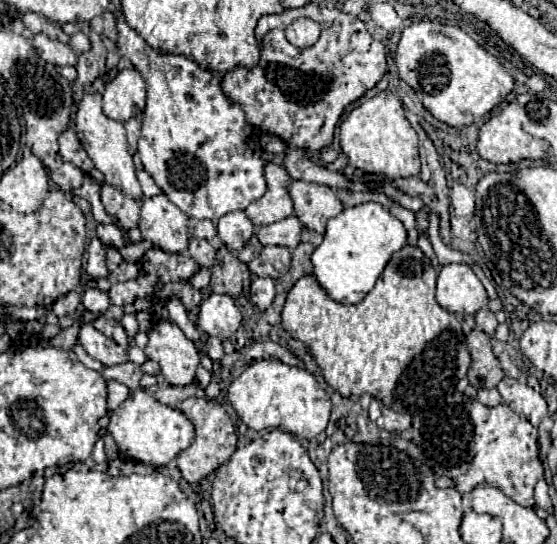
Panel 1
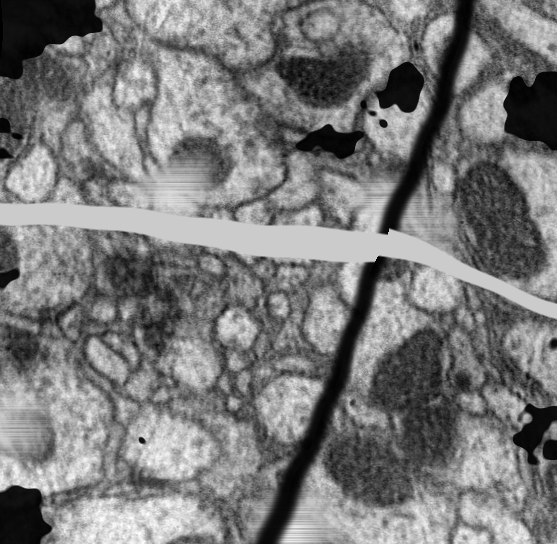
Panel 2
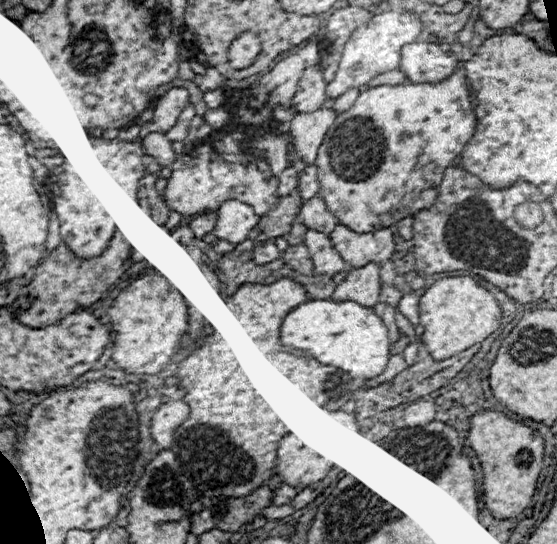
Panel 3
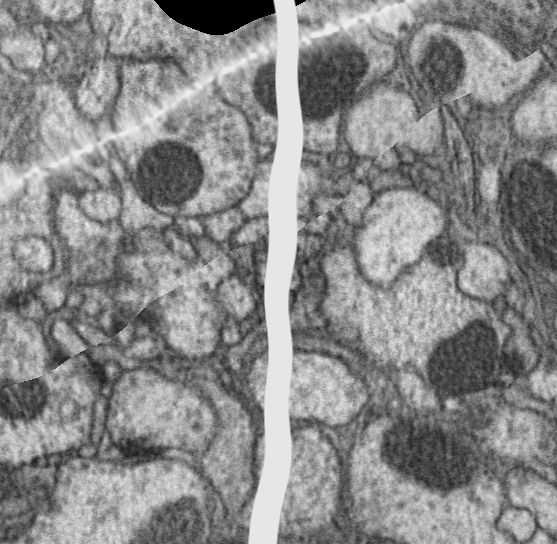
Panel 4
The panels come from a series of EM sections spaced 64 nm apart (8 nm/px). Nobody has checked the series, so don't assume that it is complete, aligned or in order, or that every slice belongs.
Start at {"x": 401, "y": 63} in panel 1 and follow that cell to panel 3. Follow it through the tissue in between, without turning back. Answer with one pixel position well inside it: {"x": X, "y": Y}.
{"x": 536, "y": 370}

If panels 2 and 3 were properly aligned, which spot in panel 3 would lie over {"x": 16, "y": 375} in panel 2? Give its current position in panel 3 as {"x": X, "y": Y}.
{"x": 134, "y": 28}

